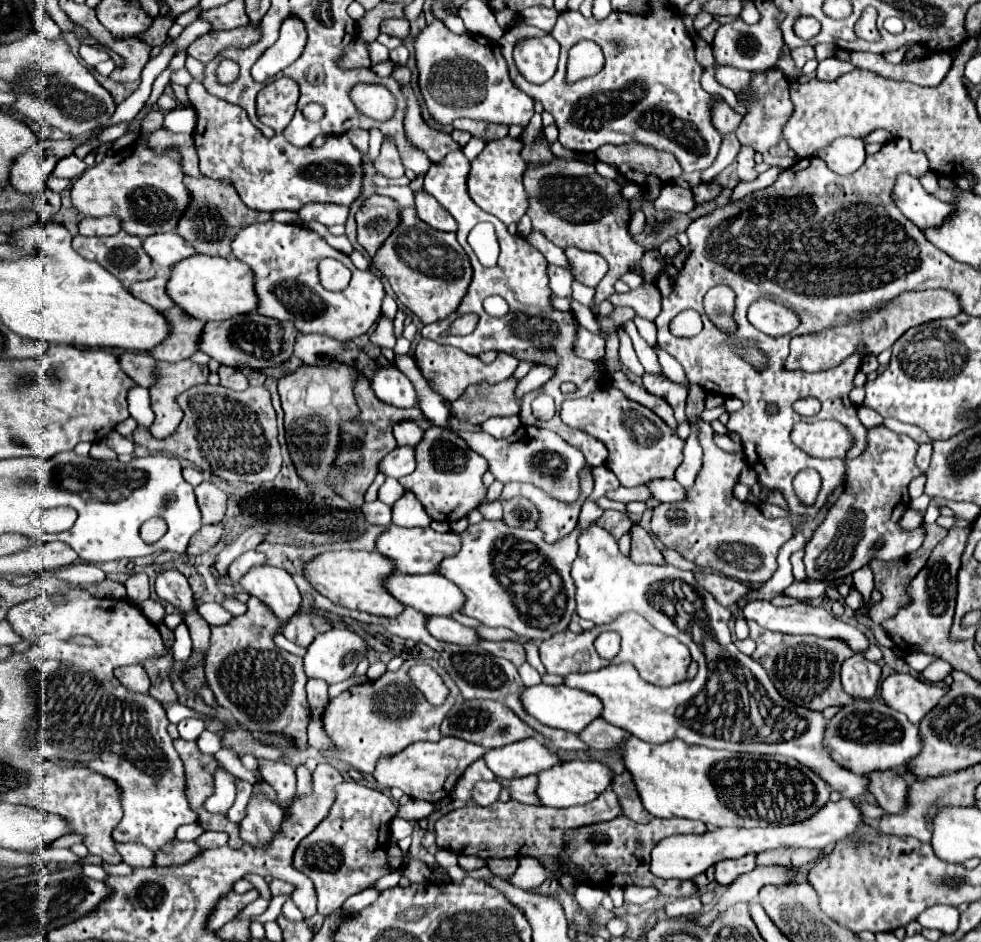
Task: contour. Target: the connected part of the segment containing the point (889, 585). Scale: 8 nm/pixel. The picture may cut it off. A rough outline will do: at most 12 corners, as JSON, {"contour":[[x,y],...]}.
{"contour":[[930,550],[896,562],[872,562],[882,600],[870,608],[878,624],[910,604],[912,578]]}

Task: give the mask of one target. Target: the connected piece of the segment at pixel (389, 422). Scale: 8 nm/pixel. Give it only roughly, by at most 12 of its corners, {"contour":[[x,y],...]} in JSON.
{"contour":[[356,382],[360,416],[344,424],[334,490],[364,502],[380,460],[392,452],[392,426],[414,420],[416,408],[392,408]]}

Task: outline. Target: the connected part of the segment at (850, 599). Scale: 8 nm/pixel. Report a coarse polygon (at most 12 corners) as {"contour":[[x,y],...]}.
{"contour":[[854,590],[846,596],[848,604],[854,612],[866,606],[864,596]]}

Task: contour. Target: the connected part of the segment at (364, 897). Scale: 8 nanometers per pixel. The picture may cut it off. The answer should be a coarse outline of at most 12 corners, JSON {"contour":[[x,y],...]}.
{"contour":[[371,888],[351,896],[342,906],[343,914],[361,911],[379,897]]}

